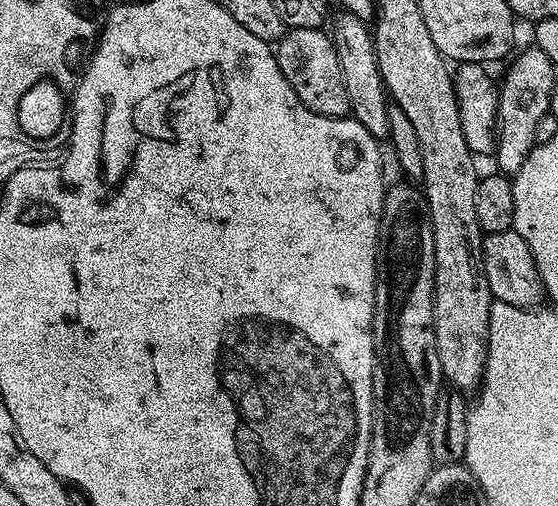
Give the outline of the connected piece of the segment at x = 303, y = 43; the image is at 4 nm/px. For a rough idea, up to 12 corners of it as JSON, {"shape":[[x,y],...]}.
{"shape":[[289,28],[278,70],[310,110],[348,116],[331,35]]}

